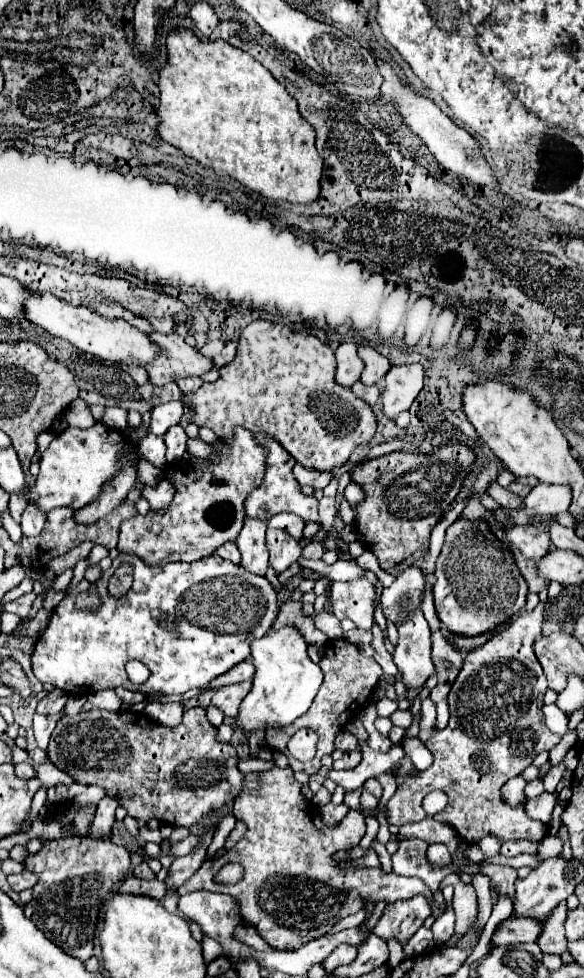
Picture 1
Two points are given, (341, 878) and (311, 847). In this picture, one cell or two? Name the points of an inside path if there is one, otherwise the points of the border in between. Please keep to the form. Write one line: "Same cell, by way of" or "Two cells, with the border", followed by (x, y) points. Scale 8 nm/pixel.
Same cell, by way of (319, 868)

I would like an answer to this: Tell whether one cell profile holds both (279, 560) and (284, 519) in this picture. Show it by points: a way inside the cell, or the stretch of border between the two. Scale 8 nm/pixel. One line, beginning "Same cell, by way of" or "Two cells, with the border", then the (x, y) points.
Two cells, with the border (267, 529), (283, 529), (283, 531), (286, 531), (289, 535), (292, 535), (297, 540), (301, 540), (301, 538), (303, 537)

